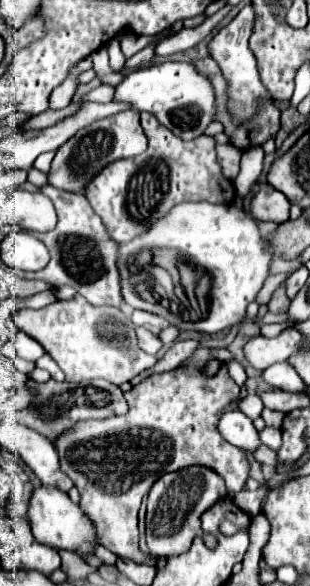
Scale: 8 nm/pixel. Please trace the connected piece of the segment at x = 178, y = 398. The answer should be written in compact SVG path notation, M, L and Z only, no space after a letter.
M200 344L196 352L188 358L186 364L178 366L172 372L152 374L140 384L132 386L132 390L124 394L128 402L126 414L104 418L104 420L94 420L94 422L78 422L78 426L74 426L70 434L64 434L62 438L56 440L60 468L64 474L68 474L68 478L72 478L74 486L78 488L82 512L90 520L94 520L98 544L106 546L110 552L114 552L120 558L128 558L136 564L156 566L158 560L154 556L144 554L138 548L138 510L140 510L142 498L148 494L152 484L162 474L200 464L200 466L214 470L224 480L228 494L240 492L246 484L248 462L246 462L244 450L226 442L216 428L220 414L240 398L240 388L230 378L226 364L222 364L214 376L206 374L206 366L210 364L210 360L214 360L212 352L214 348L206 348Z

